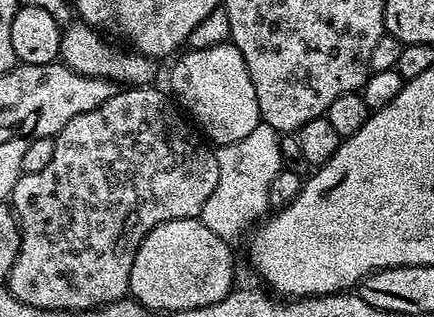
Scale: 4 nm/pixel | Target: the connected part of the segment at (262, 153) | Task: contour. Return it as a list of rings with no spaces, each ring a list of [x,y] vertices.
[[[261,121],[243,139],[215,148],[218,185],[214,185],[214,193],[206,197],[206,205],[202,205],[198,216],[210,233],[235,241],[243,231],[251,232],[269,214],[270,185],[284,166],[280,146],[281,136]]]

